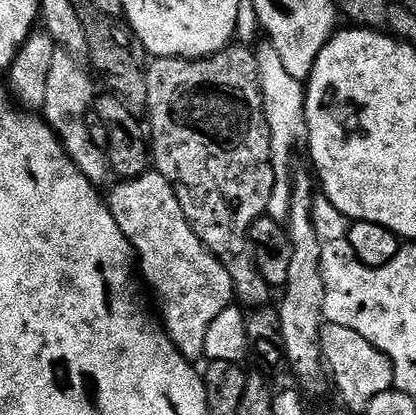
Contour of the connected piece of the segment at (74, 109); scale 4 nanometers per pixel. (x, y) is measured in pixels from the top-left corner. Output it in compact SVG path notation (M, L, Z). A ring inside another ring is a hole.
M59 50L55 61L51 64L50 75L47 76L46 99L43 117L50 127L58 134L65 150L73 162L94 185L102 185L106 176L110 175L108 155L96 144L85 120L89 110L92 111L97 99L96 81L88 67L78 57Z

